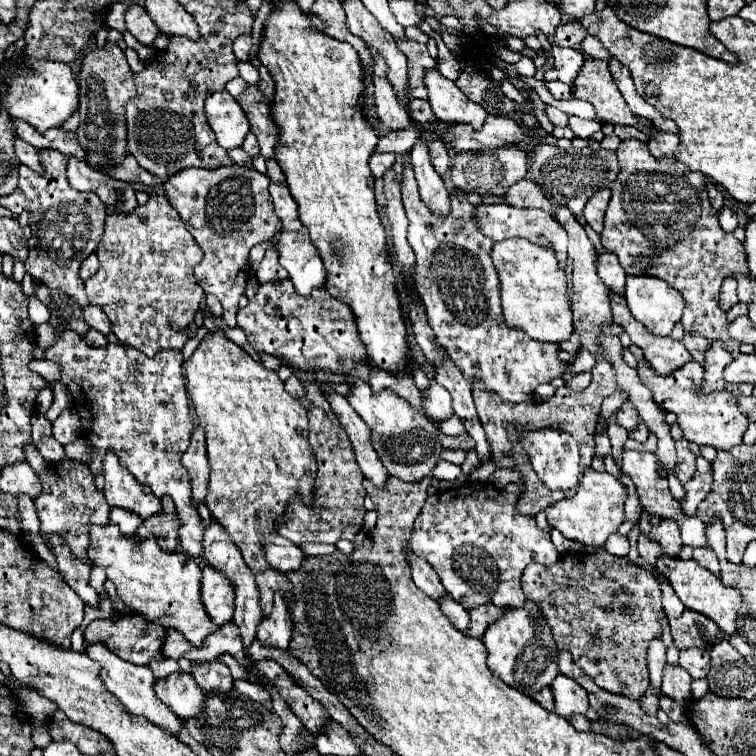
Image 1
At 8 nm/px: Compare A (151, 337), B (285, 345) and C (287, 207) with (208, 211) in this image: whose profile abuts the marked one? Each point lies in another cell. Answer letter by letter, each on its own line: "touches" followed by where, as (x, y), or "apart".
A: touches (193, 240)
B: touches (236, 316)
C: touches (274, 206)

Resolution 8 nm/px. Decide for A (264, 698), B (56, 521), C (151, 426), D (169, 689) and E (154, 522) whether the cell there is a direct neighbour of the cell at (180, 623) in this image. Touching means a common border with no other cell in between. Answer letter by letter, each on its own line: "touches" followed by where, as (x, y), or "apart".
A: apart
B: touches (90, 541)
C: touches (191, 556)
D: apart
E: touches (156, 541)

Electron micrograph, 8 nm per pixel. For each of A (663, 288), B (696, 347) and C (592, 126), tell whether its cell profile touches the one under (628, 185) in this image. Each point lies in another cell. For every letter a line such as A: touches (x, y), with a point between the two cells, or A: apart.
A: touches (665, 282)
B: touches (700, 335)
C: apart

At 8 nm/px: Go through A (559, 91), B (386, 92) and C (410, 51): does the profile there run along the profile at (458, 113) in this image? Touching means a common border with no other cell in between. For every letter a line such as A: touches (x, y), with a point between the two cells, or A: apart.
A: apart
B: apart
C: touches (425, 83)

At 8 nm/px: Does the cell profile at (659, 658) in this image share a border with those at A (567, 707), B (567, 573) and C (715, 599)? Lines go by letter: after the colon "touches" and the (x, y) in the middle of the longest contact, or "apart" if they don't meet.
A: apart
B: touches (647, 661)
C: apart

